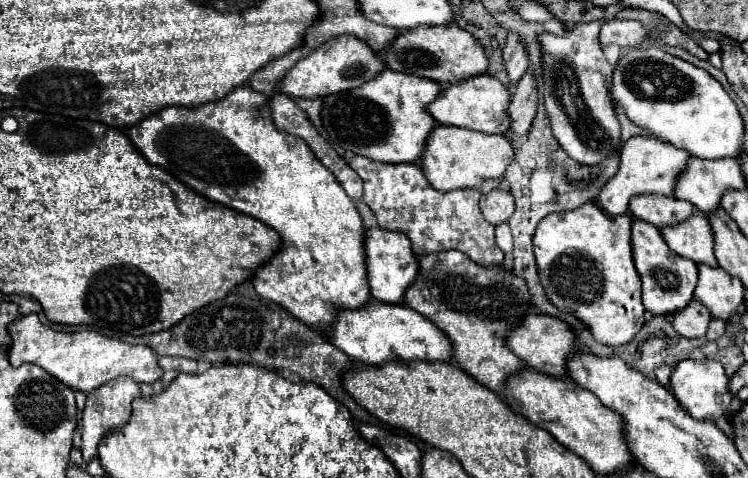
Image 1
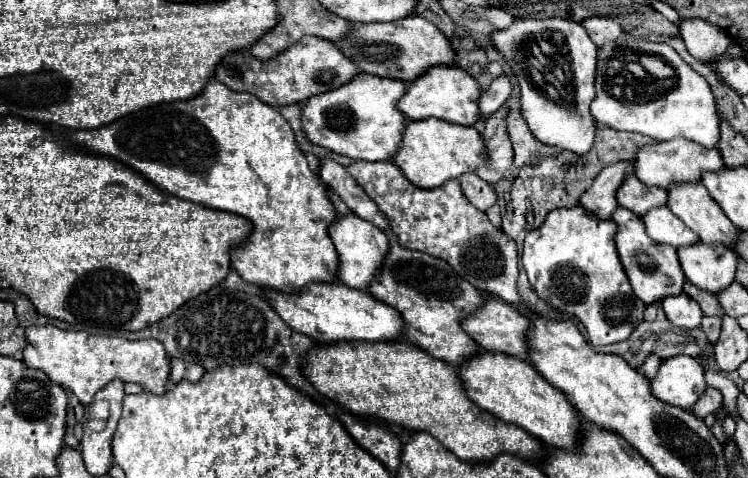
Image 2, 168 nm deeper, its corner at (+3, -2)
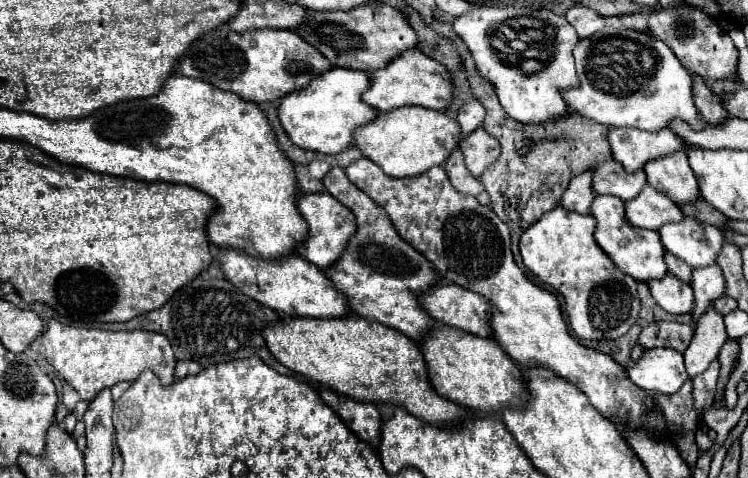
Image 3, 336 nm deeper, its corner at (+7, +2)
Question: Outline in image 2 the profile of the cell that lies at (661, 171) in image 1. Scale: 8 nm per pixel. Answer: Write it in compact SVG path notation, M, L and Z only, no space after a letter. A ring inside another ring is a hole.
M623 161L609 165L595 177L593 185L579 197L579 205L599 219L609 219L613 209L617 209L615 193L625 175L633 175L633 163Z

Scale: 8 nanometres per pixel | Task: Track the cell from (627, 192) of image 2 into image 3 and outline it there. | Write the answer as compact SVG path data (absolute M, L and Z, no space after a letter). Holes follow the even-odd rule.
M605 161L595 167L593 191L599 195L615 195L621 201L631 201L645 185L647 177L643 171L627 173L617 161Z

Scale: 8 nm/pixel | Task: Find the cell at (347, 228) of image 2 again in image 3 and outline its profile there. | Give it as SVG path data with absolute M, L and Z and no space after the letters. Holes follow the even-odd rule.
M301 193L299 211L309 225L309 237L297 249L297 253L307 261L311 261L313 265L317 265L319 269L327 269L345 251L345 243L349 243L349 237L353 237L353 233L357 231L357 223L355 223L357 219L353 217L351 209L345 209L345 205L341 205L329 193Z

